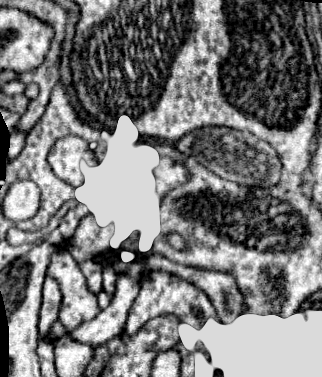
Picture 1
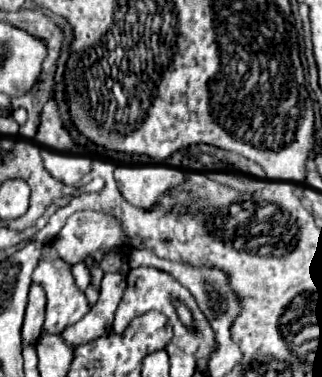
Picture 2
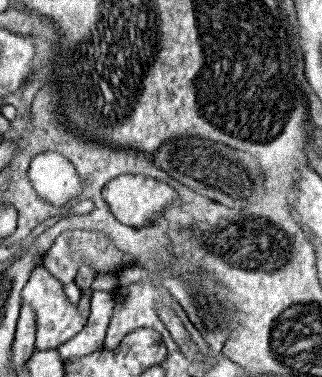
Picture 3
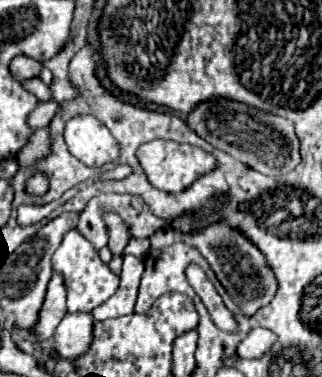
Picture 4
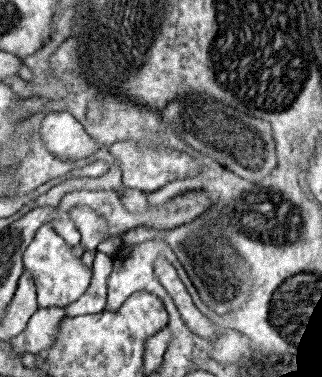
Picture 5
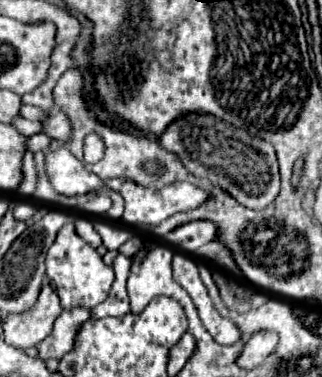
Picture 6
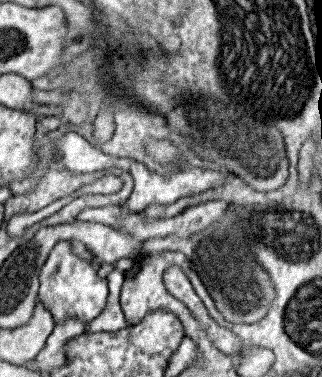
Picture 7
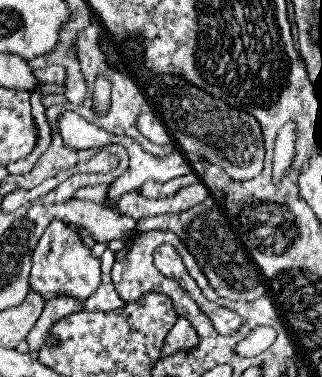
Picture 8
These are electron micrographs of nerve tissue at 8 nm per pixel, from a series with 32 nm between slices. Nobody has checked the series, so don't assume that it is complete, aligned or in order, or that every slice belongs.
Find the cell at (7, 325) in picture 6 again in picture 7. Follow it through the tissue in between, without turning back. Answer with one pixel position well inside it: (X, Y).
(17, 346)

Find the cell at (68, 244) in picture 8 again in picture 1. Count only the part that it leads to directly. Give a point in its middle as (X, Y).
(79, 305)

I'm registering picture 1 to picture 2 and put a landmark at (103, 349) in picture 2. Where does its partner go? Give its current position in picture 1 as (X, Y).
(117, 349)

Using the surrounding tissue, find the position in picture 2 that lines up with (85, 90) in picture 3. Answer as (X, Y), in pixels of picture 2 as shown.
(99, 95)

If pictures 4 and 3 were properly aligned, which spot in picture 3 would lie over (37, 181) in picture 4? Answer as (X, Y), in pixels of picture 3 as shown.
(4, 218)

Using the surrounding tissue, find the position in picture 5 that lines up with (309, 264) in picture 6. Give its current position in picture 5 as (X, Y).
(305, 238)

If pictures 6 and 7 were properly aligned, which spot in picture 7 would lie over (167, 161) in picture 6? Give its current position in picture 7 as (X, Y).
(174, 144)

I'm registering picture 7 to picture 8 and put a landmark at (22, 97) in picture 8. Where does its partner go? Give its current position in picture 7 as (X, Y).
(27, 119)

